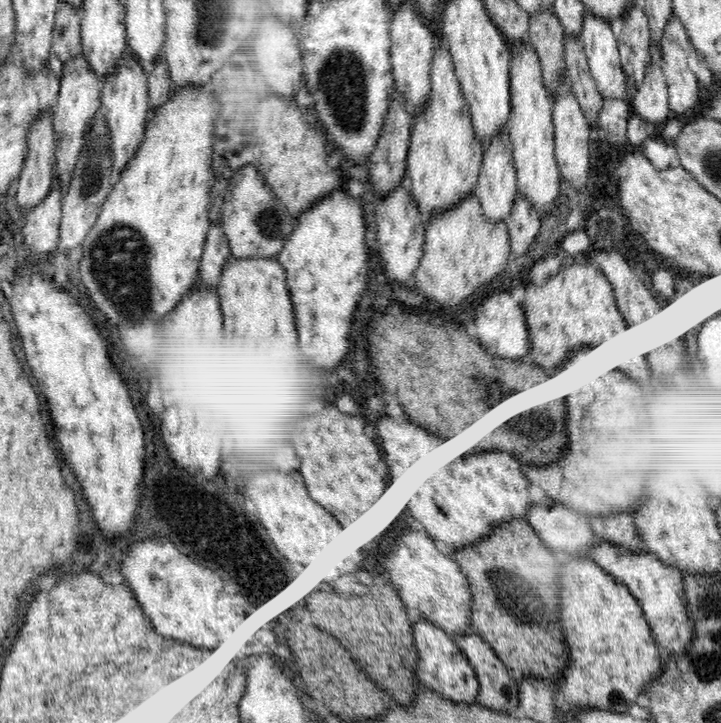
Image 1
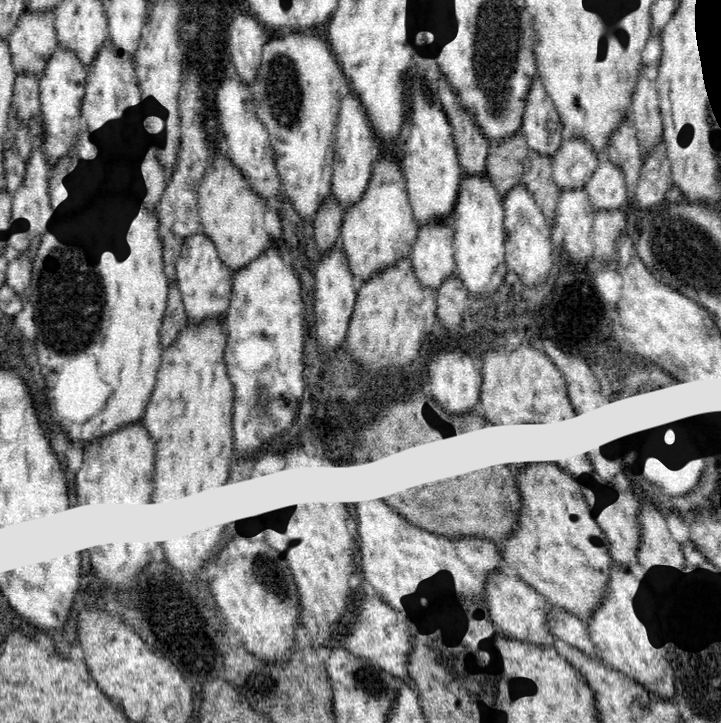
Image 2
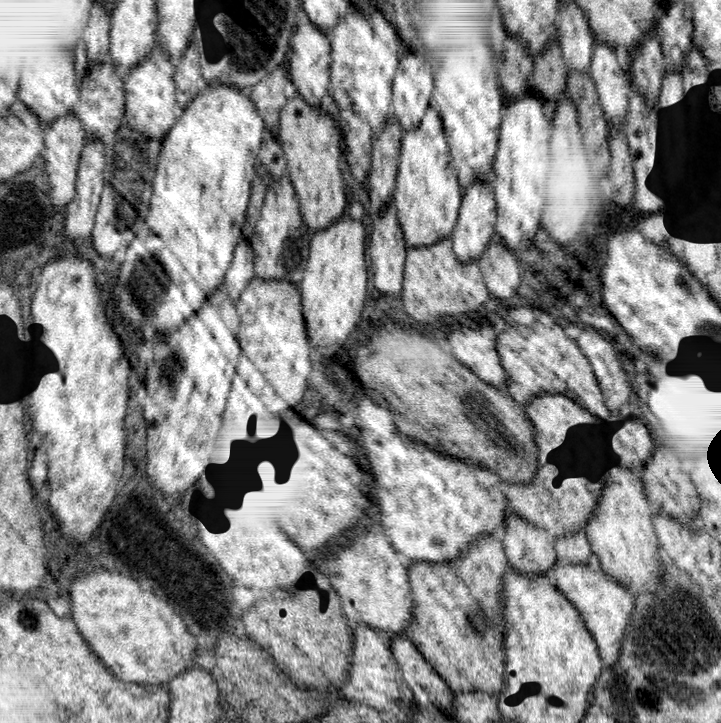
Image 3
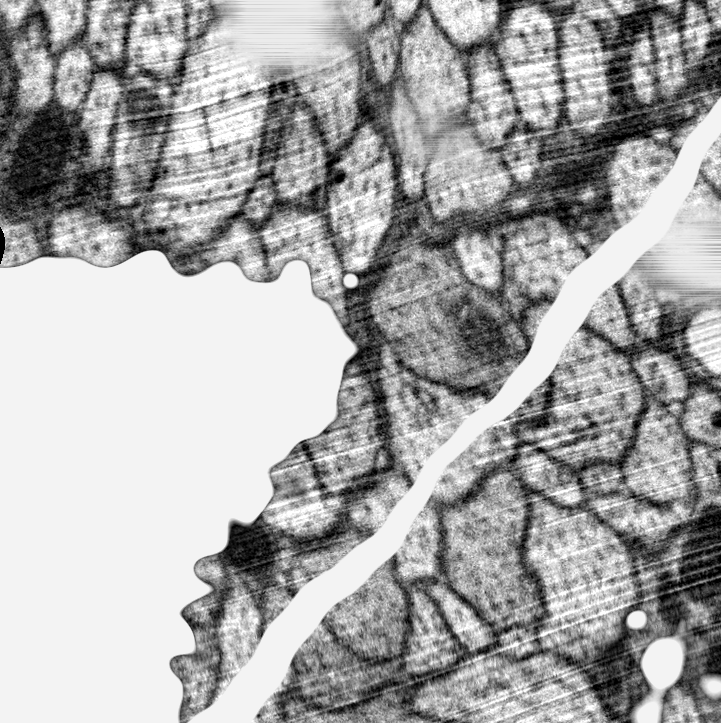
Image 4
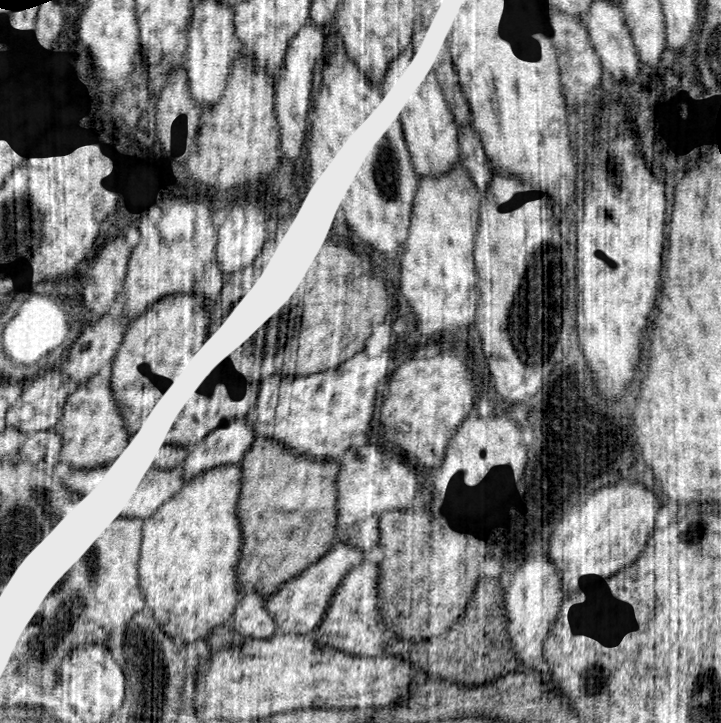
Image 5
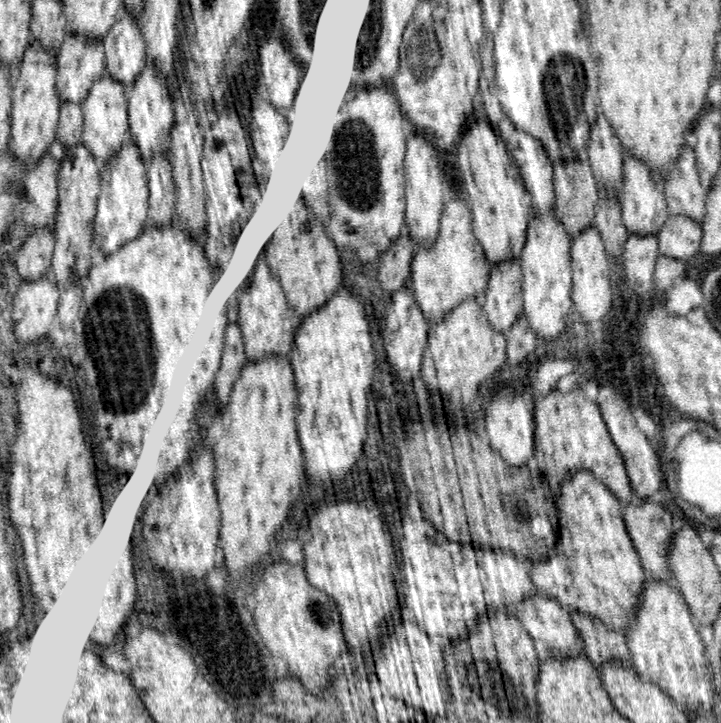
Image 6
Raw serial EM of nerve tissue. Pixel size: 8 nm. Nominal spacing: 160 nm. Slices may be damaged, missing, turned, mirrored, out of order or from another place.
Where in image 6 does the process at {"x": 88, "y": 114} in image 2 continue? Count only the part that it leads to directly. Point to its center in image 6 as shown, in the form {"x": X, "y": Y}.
{"x": 150, "y": 115}

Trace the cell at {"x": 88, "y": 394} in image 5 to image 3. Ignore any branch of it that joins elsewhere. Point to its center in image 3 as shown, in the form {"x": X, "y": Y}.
{"x": 621, "y": 531}

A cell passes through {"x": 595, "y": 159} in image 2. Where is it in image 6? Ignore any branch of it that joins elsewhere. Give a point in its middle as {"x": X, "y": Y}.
{"x": 645, "y": 211}

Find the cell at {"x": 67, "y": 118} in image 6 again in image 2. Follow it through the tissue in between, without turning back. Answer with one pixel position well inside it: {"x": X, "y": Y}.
{"x": 27, "y": 94}

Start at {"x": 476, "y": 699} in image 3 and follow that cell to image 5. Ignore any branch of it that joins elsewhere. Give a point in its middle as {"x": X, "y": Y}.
{"x": 250, "y": 620}

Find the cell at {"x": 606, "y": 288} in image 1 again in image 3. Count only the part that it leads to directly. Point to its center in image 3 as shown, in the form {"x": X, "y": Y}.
{"x": 541, "y": 361}

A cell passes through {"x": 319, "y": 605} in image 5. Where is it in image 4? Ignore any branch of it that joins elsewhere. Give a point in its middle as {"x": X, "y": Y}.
{"x": 465, "y": 623}

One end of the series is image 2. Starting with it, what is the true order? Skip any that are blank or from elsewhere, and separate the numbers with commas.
2, 6, 1, 3, 4, 5

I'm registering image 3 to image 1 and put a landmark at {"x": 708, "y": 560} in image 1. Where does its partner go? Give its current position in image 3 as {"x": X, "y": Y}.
{"x": 677, "y": 609}

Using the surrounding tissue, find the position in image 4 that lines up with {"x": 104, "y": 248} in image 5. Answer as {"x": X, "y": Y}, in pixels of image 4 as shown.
{"x": 597, "y": 234}

